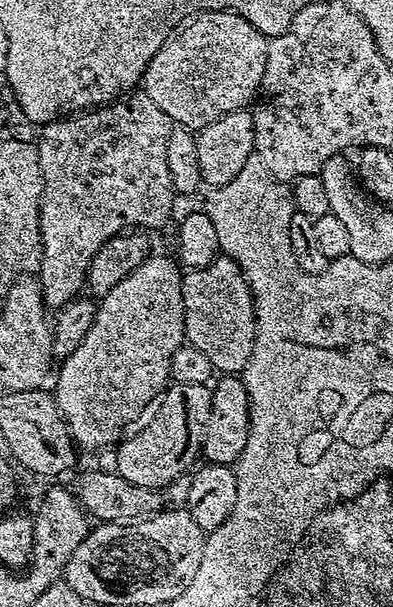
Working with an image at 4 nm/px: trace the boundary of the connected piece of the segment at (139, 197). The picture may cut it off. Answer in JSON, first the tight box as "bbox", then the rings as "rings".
{"bbox":[36,90,176,310],"rings":[[[134,90],[129,93],[134,99],[132,106],[128,102],[128,118],[122,122],[122,126],[118,124],[118,130],[110,130],[104,136],[102,134],[92,134],[94,138],[88,136],[88,110],[84,110],[84,120],[76,122],[76,114],[63,116],[57,120],[53,120],[50,124],[41,125],[42,132],[36,139],[36,147],[38,149],[38,161],[40,162],[40,170],[42,171],[42,205],[40,206],[40,234],[42,235],[42,263],[40,265],[40,283],[42,285],[42,293],[44,294],[44,302],[47,309],[57,310],[63,308],[65,304],[69,304],[71,300],[79,295],[78,292],[88,280],[90,271],[90,263],[92,258],[96,258],[96,254],[100,250],[100,246],[110,244],[114,239],[113,236],[121,234],[125,228],[136,228],[132,230],[150,230],[146,228],[158,228],[170,216],[170,207],[176,201],[176,193],[172,186],[172,178],[168,174],[168,134],[172,127],[172,121],[168,118],[168,114],[164,114],[164,110],[160,110],[160,106],[156,106],[156,102],[152,102],[152,98],[148,98],[148,94],[141,90]]]}

